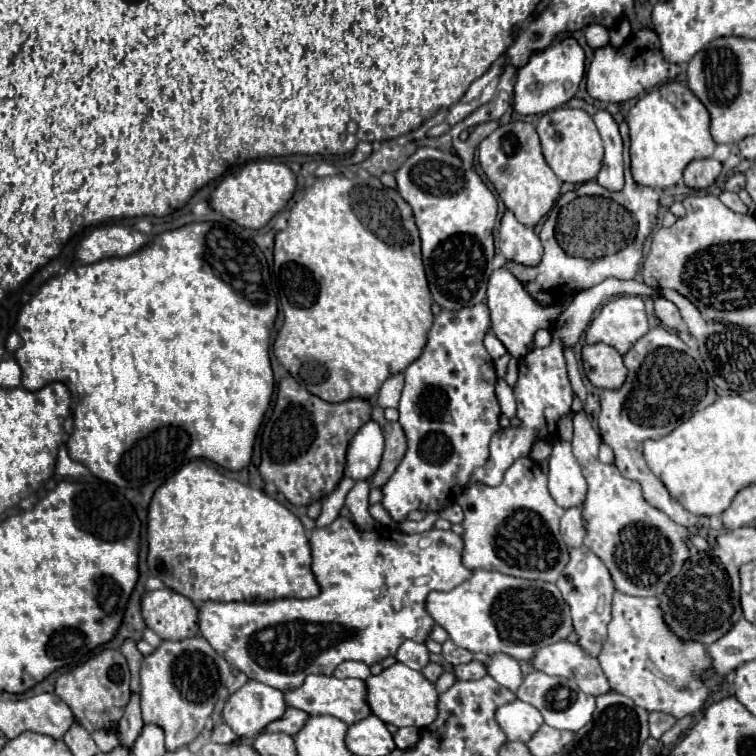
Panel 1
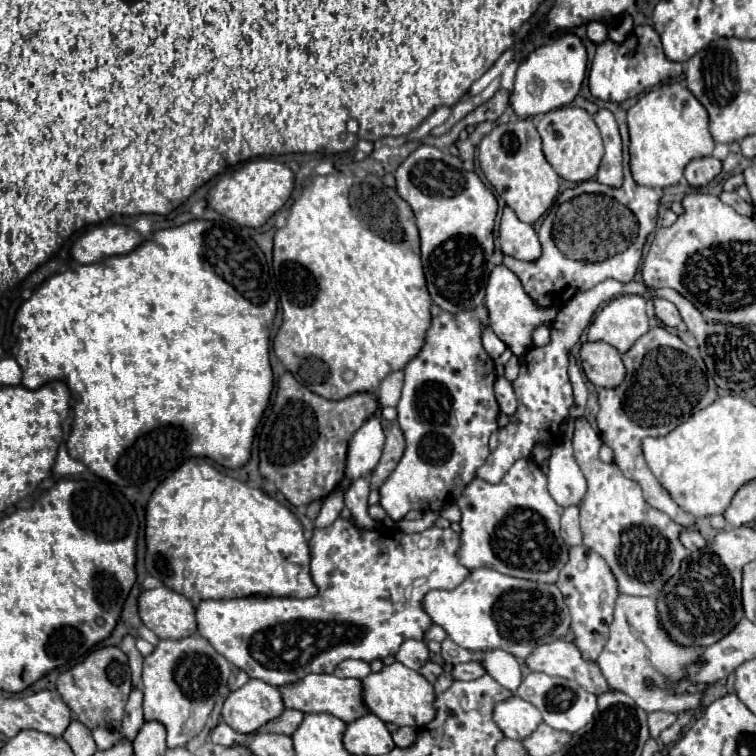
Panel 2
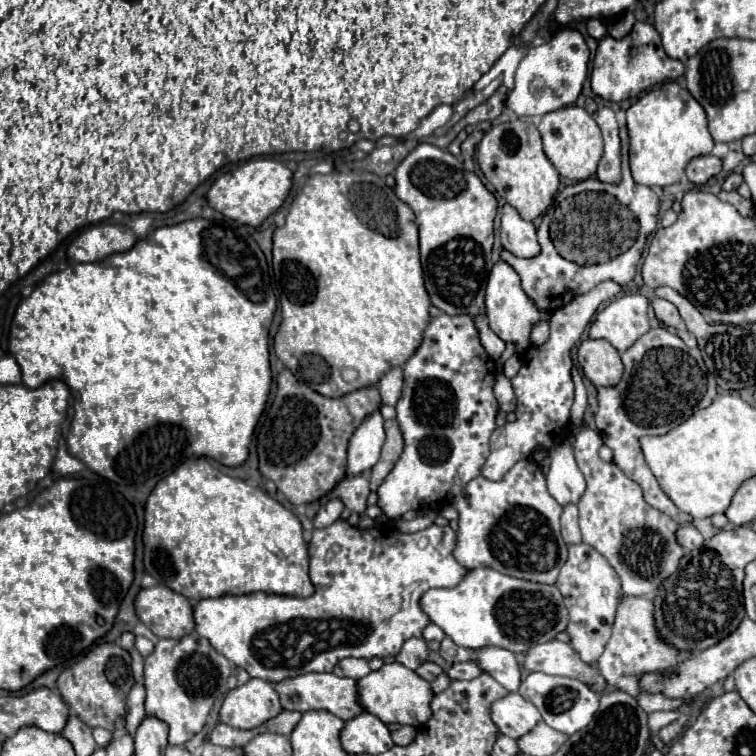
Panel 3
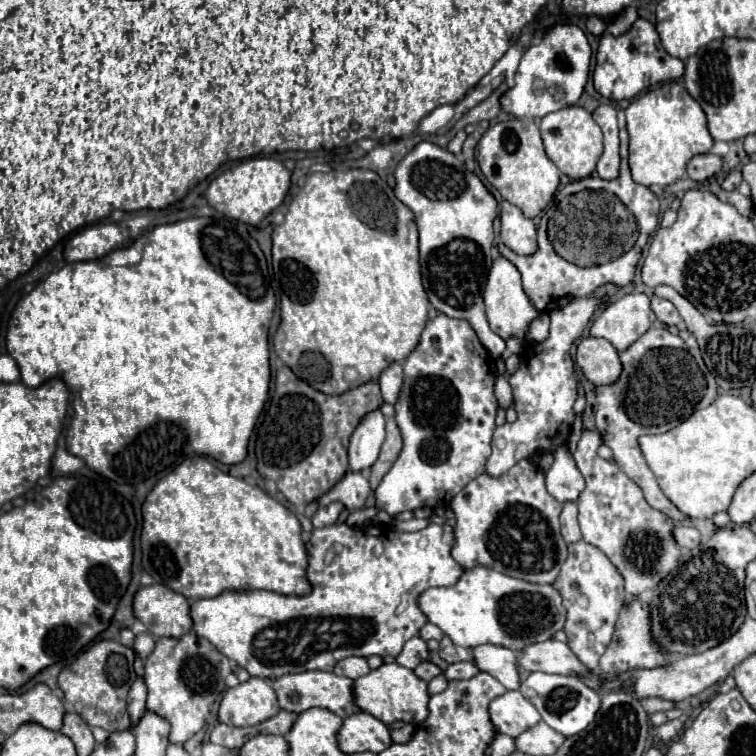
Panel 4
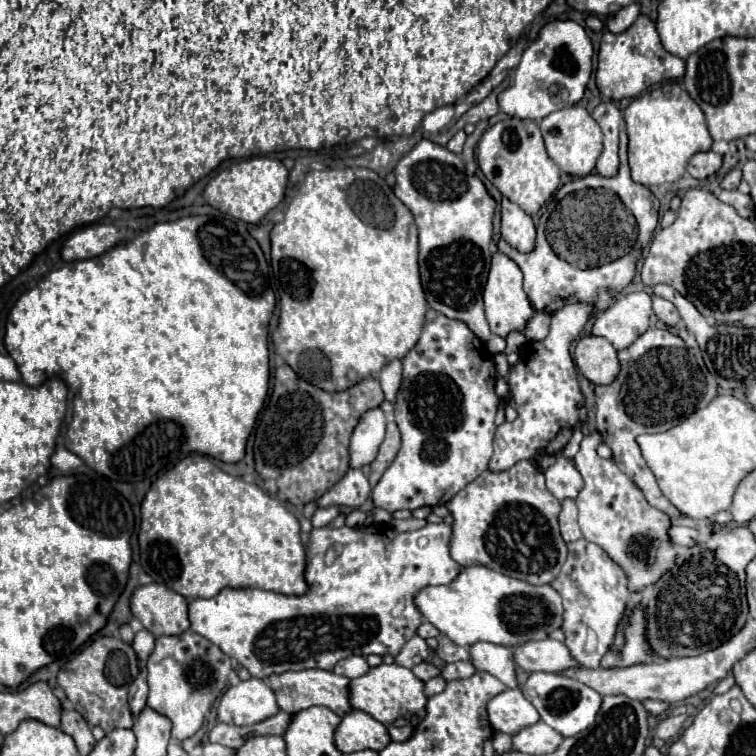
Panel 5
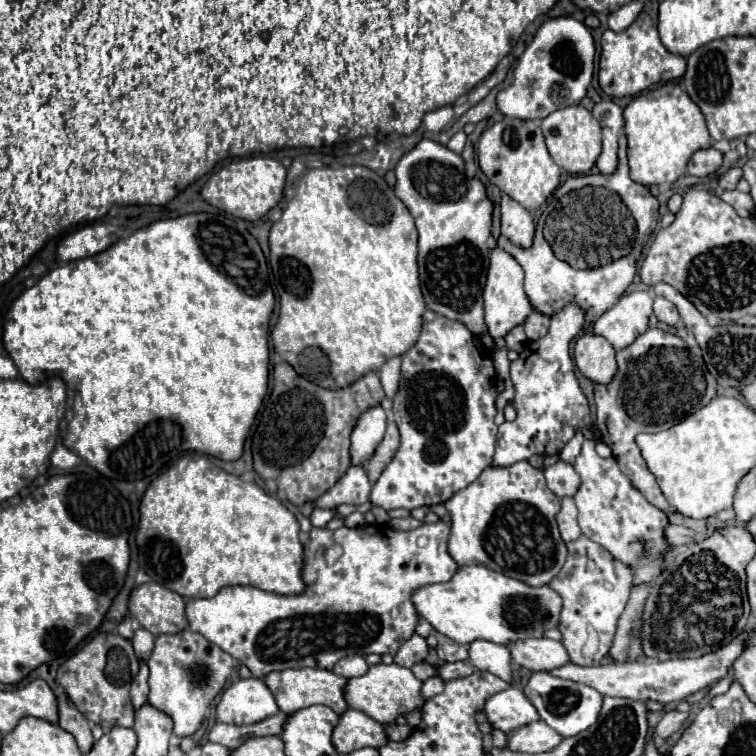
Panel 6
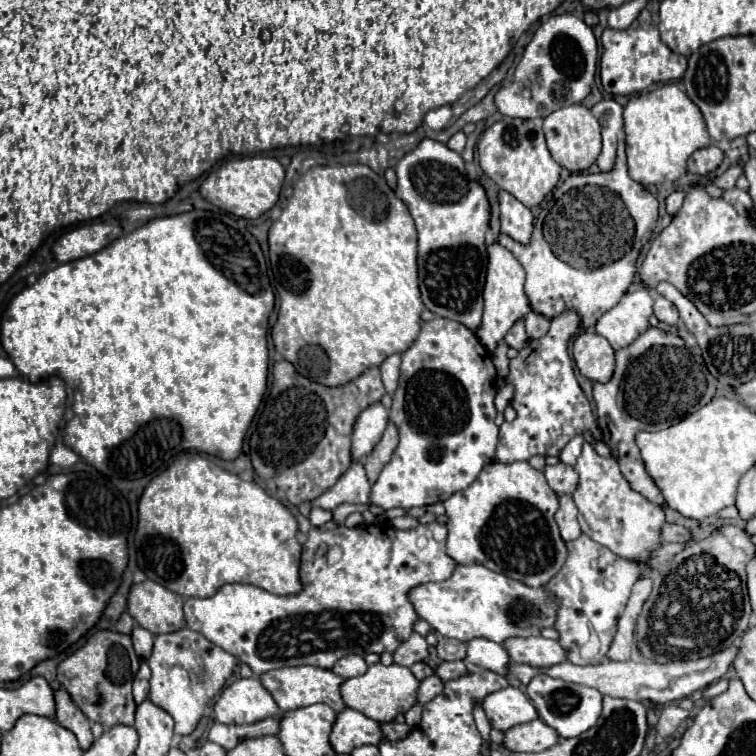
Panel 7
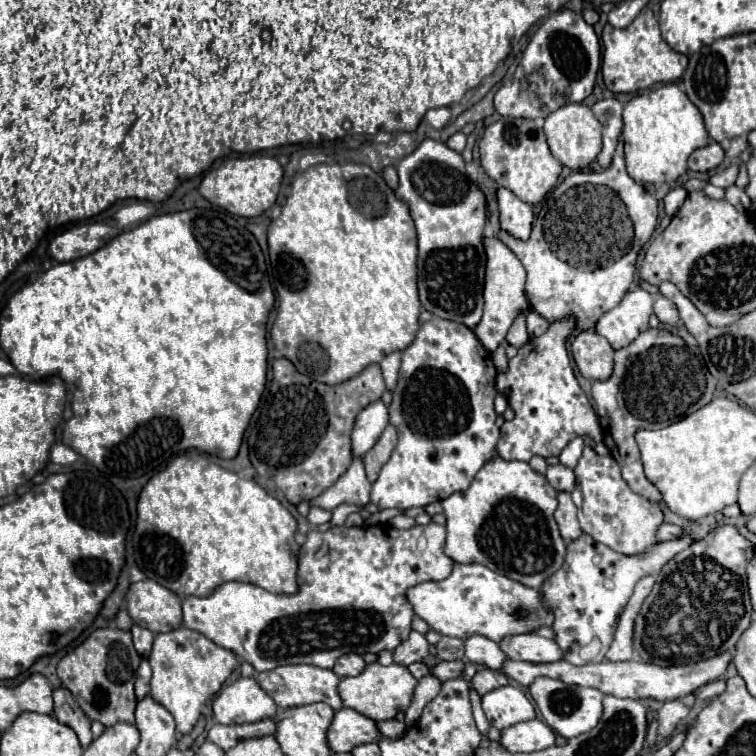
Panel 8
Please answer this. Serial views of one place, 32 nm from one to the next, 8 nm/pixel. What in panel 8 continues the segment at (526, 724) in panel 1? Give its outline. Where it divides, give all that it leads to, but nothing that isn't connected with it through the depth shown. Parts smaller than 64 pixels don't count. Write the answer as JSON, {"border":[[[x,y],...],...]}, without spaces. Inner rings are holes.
{"border":[[[510,684],[486,692],[482,696],[482,708],[488,722],[498,730],[534,718],[534,706],[530,700],[520,688]]]}

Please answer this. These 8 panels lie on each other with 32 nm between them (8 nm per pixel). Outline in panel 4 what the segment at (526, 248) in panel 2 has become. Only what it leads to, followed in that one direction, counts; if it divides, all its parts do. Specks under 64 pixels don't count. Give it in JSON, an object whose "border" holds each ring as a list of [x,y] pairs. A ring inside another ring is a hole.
{"border":[[[508,200],[502,202],[502,242],[518,254],[536,252],[536,226],[530,218],[522,214],[522,210]]]}

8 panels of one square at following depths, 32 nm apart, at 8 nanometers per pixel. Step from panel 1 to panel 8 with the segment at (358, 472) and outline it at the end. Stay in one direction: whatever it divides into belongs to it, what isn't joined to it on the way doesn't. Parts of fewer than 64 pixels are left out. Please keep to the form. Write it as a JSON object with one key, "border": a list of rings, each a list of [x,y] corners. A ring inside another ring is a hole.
{"border":[[[376,400],[368,404],[358,416],[356,424],[352,430],[352,454],[354,456],[364,456],[372,444],[380,438],[380,432],[388,424],[388,408],[382,400]]]}

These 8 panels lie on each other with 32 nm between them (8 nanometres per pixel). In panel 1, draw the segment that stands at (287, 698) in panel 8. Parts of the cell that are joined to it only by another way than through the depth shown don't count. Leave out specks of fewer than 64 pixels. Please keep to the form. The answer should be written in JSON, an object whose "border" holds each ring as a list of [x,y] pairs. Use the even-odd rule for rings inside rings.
{"border":[[[310,674],[298,688],[284,690],[286,706],[304,710],[306,714],[330,714],[346,724],[354,724],[356,720],[362,720],[364,716],[370,716],[370,706],[366,704],[366,686],[362,680],[346,678],[340,680],[336,676],[324,676],[324,674]]]}

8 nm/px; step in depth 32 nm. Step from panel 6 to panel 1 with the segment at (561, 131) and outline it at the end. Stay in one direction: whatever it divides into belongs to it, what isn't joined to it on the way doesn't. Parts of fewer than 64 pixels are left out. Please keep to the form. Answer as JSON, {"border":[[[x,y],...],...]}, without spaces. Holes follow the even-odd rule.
{"border":[[[580,108],[550,110],[538,120],[536,132],[542,140],[542,154],[548,162],[548,166],[556,172],[556,176],[560,180],[572,182],[572,184],[582,184],[582,182],[596,178],[600,164],[602,164],[602,156],[604,156],[604,146],[602,146],[598,128],[588,112],[584,112]]]}

